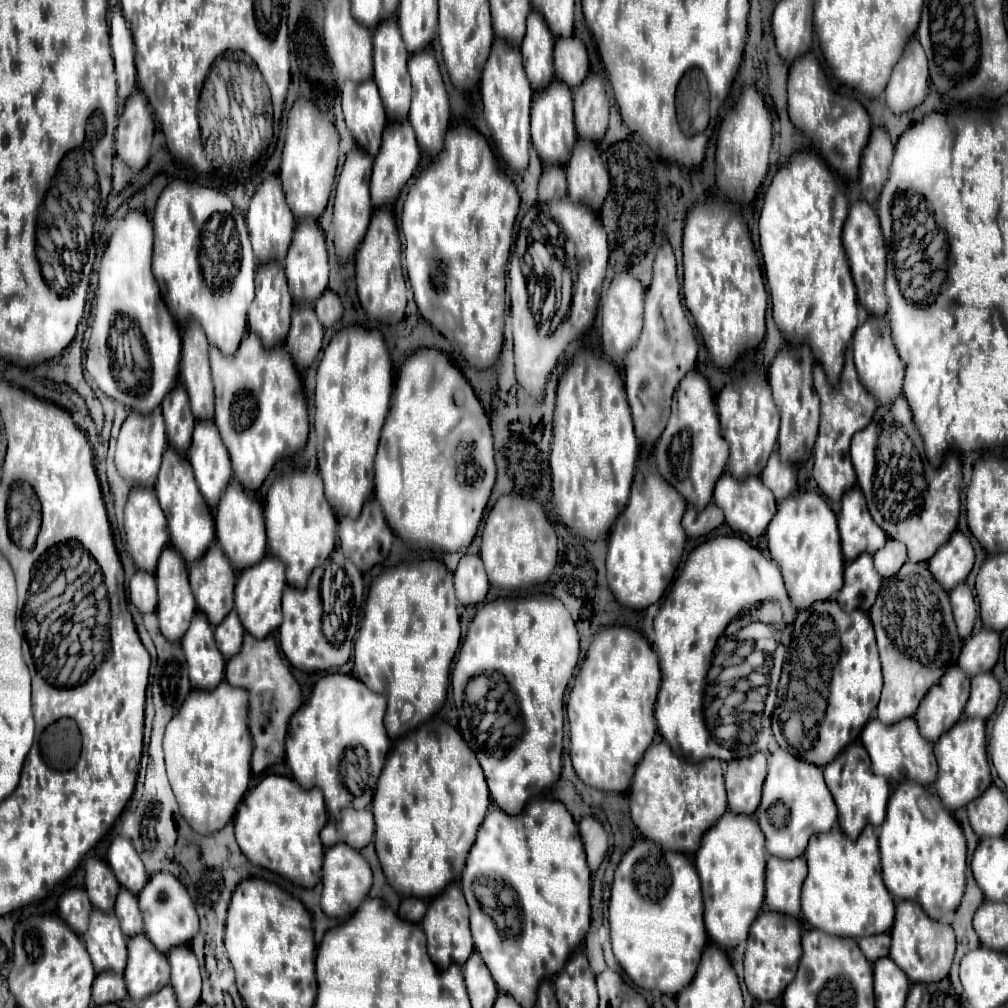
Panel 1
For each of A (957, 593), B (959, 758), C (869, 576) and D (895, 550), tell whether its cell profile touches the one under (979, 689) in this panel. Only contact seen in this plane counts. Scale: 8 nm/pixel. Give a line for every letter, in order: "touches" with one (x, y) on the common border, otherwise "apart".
A: apart
B: touches (975, 717)
C: apart
D: apart

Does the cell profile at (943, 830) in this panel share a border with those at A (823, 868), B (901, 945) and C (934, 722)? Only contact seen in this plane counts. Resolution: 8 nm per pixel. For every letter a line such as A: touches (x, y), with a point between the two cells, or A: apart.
A: touches (881, 869)
B: touches (921, 908)
C: apart

